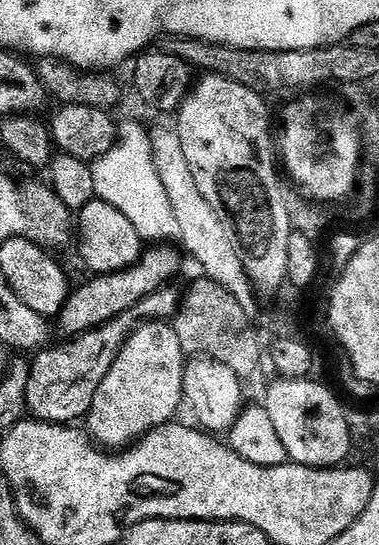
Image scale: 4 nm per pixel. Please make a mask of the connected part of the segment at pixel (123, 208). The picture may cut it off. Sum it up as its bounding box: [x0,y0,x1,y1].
[92,123,178,241]

